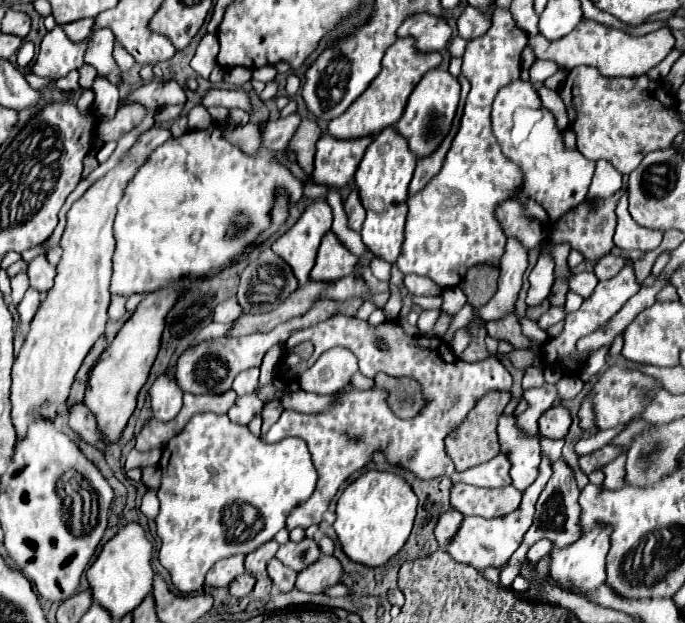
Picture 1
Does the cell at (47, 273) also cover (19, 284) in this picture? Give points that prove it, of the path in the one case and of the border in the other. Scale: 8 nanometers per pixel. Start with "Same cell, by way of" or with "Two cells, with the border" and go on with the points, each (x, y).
Two cells, with the border (26, 272), (29, 279), (30, 287)

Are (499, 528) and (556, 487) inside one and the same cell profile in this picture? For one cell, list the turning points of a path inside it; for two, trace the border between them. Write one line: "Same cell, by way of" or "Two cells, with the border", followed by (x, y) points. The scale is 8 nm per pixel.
Two cells, with the border (500, 569), (507, 565), (515, 550), (522, 544), (527, 530), (531, 527), (536, 512), (537, 500), (552, 476), (552, 463)

